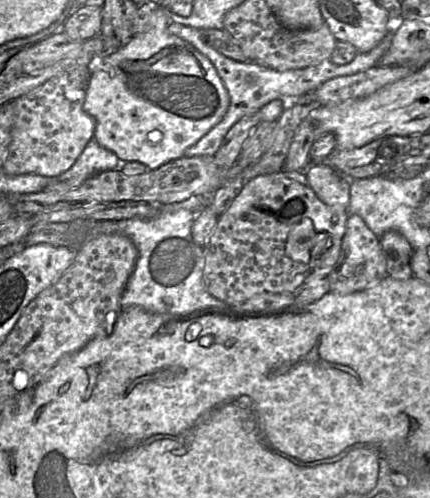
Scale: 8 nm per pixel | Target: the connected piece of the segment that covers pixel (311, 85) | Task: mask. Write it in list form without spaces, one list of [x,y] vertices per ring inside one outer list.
[[[390,19],[387,24],[388,32],[382,41],[369,52],[358,52],[355,58],[348,64],[337,65],[330,59],[326,59],[314,66],[280,71],[259,66],[255,63],[243,63],[228,58],[207,45],[198,35],[198,31],[171,22],[169,30],[172,34],[192,44],[212,62],[230,96],[230,104],[223,119],[211,128],[198,142],[188,147],[184,152],[184,156],[214,156],[226,134],[236,122],[246,115],[257,113],[264,105],[272,100],[281,99],[284,101],[292,101],[308,92],[313,92],[324,82],[332,78],[353,75],[379,65],[380,59],[390,48],[393,35],[400,23],[401,19]]]

